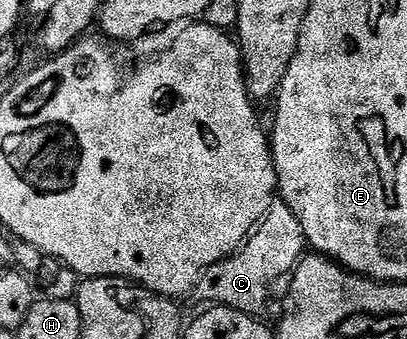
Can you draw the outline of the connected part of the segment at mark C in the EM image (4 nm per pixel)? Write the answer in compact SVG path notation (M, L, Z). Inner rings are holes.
M275 200L241 247L228 258L213 263L202 271L197 285L192 289L191 297L193 296L195 301L203 302L202 304L207 306L225 307L249 315L262 315L261 312L269 300L269 290L273 278L279 278L283 275L286 277L296 267L306 250L305 235L299 220L284 201Z

